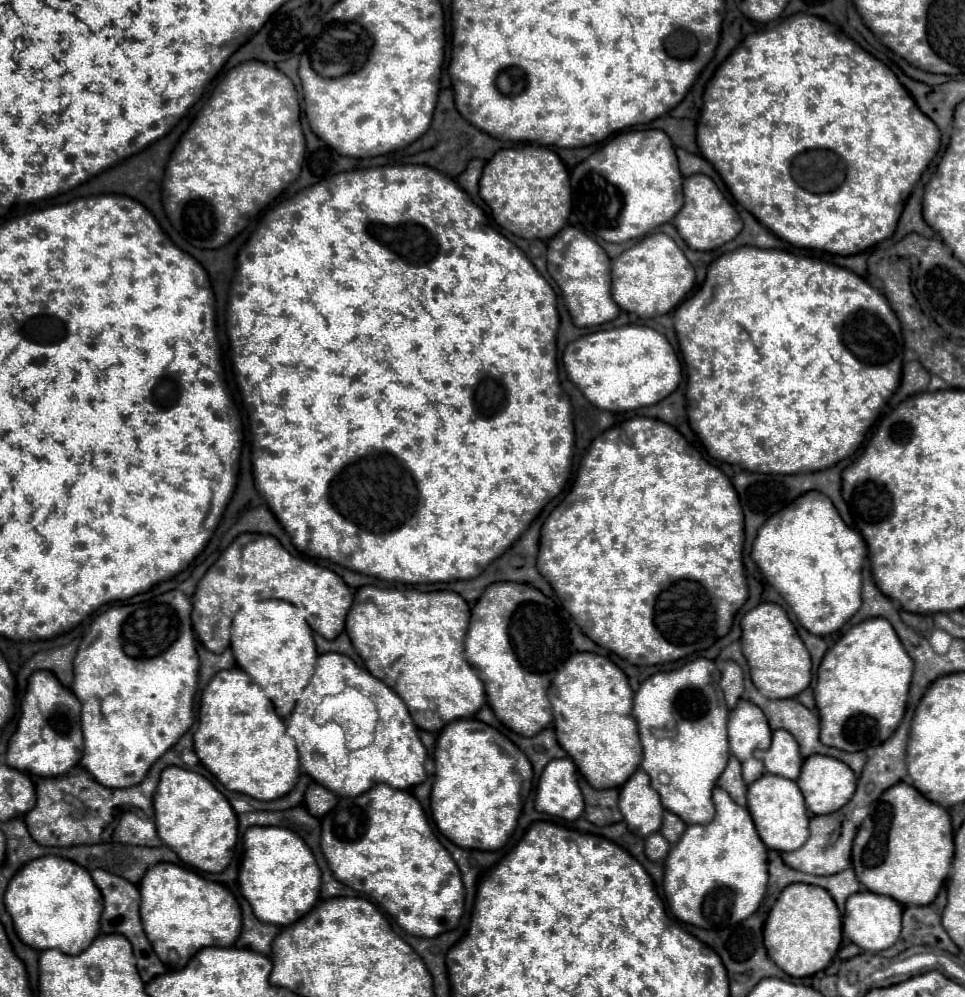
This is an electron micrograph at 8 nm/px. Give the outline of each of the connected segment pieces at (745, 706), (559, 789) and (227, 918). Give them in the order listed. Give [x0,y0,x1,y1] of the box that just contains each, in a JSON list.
[[728,700,772,764],[536,757,584,820],[140,862,242,970]]

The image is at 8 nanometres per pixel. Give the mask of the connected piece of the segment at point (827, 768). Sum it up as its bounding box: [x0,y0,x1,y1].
[798,754,856,814]

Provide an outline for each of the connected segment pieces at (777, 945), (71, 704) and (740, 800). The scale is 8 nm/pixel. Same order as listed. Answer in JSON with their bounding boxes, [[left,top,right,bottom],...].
[[764,884,842,978],[6,670,82,776],[718,756,748,806]]

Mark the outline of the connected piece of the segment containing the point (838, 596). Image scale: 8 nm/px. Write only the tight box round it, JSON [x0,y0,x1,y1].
[752,490,867,634]

